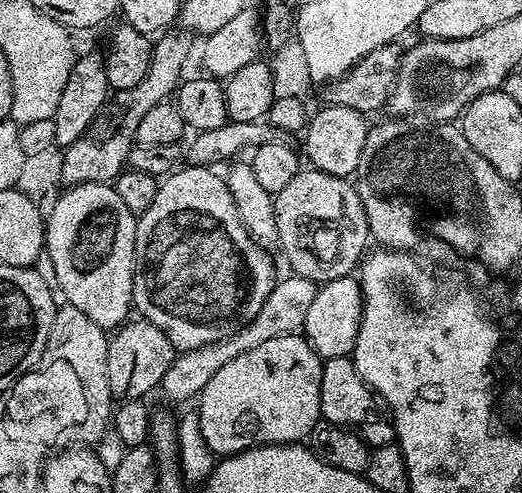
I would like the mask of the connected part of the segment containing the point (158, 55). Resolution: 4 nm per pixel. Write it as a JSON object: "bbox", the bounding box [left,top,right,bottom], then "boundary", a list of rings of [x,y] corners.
{"bbox":[59,32,193,188],"boundary":[[[164,32],[154,39],[151,63],[145,80],[141,80],[141,84],[137,84],[137,88],[118,91],[117,98],[123,102],[131,102],[123,114],[123,127],[113,131],[112,134],[105,135],[104,138],[84,136],[75,143],[62,147],[63,159],[61,160],[59,181],[64,187],[70,188],[90,182],[111,184],[123,173],[133,145],[135,129],[141,116],[145,116],[145,112],[149,112],[149,108],[168,101],[176,93],[177,87],[184,77],[183,65],[186,64],[187,57],[191,54],[193,38],[187,32],[173,33],[175,32]]]}

